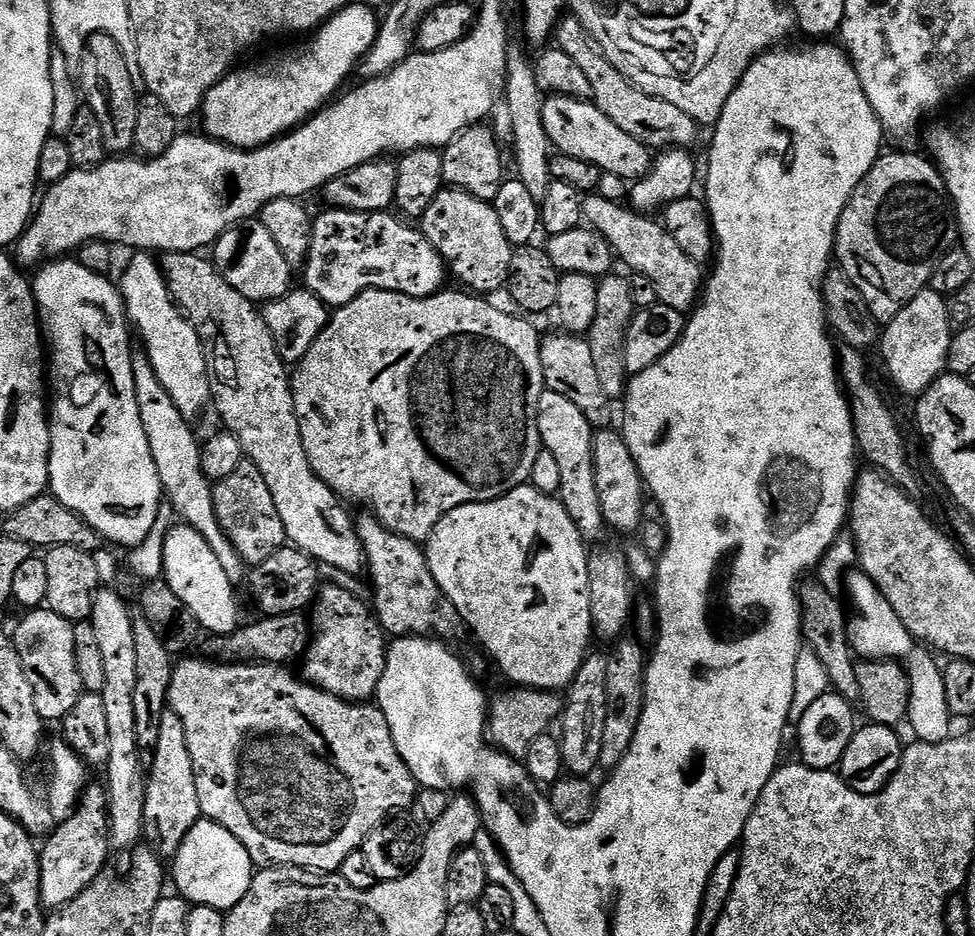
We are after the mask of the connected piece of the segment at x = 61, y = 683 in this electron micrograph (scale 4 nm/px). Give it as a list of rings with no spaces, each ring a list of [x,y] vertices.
[[[44,606],[29,611],[27,615],[17,626],[16,632],[14,628],[14,643],[22,658],[22,666],[30,678],[30,686],[34,686],[34,706],[38,706],[38,714],[46,722],[60,722],[66,714],[70,714],[70,710],[74,710],[78,698],[86,692],[76,661],[76,630],[73,621],[48,611]]]

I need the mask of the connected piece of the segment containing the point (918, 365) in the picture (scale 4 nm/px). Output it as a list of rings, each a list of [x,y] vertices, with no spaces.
[[[931,290],[918,293],[889,324],[883,325],[878,352],[884,355],[888,376],[898,391],[918,398],[938,377],[945,375],[953,331],[947,299]]]

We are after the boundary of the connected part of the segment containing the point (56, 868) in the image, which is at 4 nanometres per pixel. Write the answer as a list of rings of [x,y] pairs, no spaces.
[[[89,783],[80,795],[80,803],[66,822],[57,825],[56,831],[43,841],[40,853],[40,903],[45,909],[55,910],[66,906],[86,886],[105,871],[108,852],[113,851],[112,826],[108,820],[108,793],[103,783]]]

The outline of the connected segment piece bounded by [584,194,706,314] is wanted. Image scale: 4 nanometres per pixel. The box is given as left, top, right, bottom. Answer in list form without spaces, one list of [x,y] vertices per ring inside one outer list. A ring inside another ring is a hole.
[[[588,194],[584,196],[584,220],[607,238],[613,253],[619,259],[621,256],[625,266],[633,268],[631,271],[635,275],[645,276],[654,282],[659,303],[670,306],[670,310],[678,310],[681,314],[691,313],[701,299],[706,283],[701,265],[690,258],[690,254],[686,254],[678,242],[674,242],[674,238],[670,238],[659,219],[651,220],[648,216],[627,212],[624,207],[623,203],[607,201],[599,194]]]

